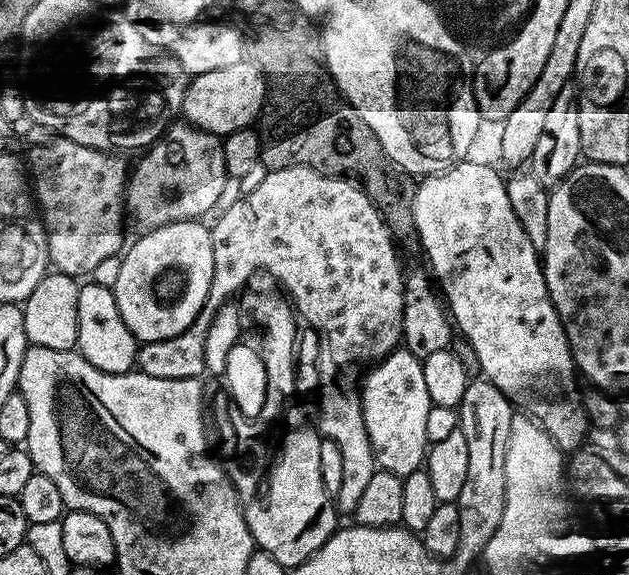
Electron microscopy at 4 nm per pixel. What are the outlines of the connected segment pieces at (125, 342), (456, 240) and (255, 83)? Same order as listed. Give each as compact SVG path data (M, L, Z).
M91 282L80 284L76 348L80 355L85 356L95 368L103 372L122 374L136 368L138 341L118 310L116 293L113 289Z
M465 159L457 168L447 168L444 172L434 172L431 176L423 177L417 183L414 206L412 207L414 222L416 223L415 235L417 237L420 235L420 244L424 247L425 254L428 255L429 266L427 265L427 267L438 285L443 299L446 301L447 311L450 313L459 335L461 332L468 339L468 344L472 347L472 352L476 355L476 360L480 363L481 370L484 371L481 372L483 379L488 380L494 386L498 386L498 390L502 390L502 394L506 394L506 398L511 400L517 409L523 410L537 424L542 425L550 434L550 438L554 438L554 442L561 452L571 454L585 443L584 435L590 432L588 415L584 409L584 401L582 399L582 388L576 385L576 376L578 380L576 361L572 359L572 351L568 345L564 327L554 310L552 299L548 296L544 266L541 257L538 255L538 249L532 245L530 238L526 238L526 230L522 230L522 222L518 222L518 218L514 215L514 210L510 206L510 198L506 194L505 177L503 175L500 177L492 168L486 169L485 172L479 172L479 162L472 159Z
M241 62L222 70L210 70L210 74L192 76L184 92L182 116L192 127L223 138L239 128L249 127L259 117L265 95L266 85L260 69L251 62Z

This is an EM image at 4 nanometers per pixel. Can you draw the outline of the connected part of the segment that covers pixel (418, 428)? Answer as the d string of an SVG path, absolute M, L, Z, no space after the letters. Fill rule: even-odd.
M401 346L385 360L376 361L363 373L360 401L377 469L401 478L421 471L430 447L426 438L426 418L433 405L426 390L426 374L421 360Z

